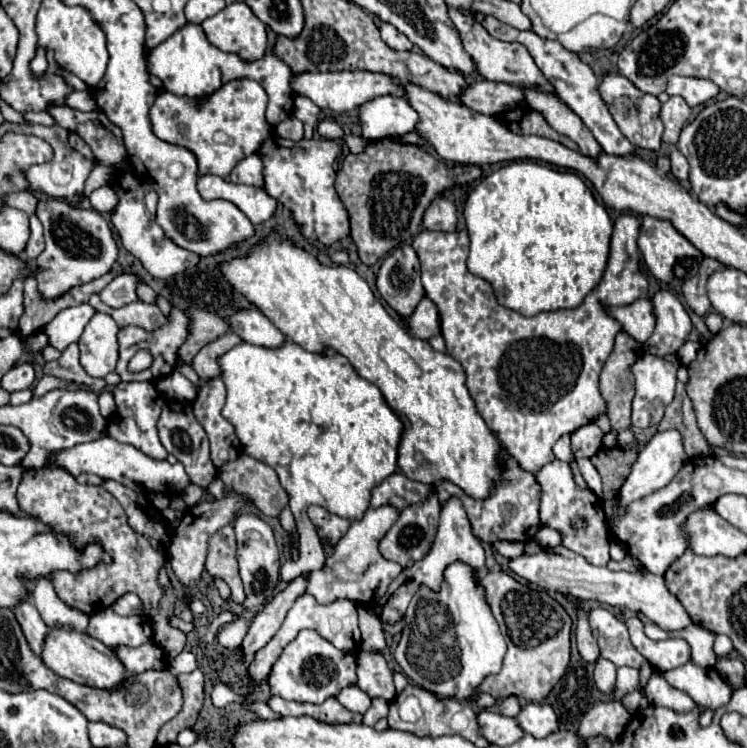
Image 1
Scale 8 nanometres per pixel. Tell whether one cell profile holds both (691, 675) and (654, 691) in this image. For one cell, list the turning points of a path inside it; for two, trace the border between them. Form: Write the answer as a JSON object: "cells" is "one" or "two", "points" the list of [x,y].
{"cells":"two","points":[[661,673],[674,688],[686,691],[697,705]]}

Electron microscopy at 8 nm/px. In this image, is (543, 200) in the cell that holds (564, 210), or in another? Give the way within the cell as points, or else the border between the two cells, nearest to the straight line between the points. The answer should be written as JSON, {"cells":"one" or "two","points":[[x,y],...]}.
{"cells":"one","points":[[562,210]]}

